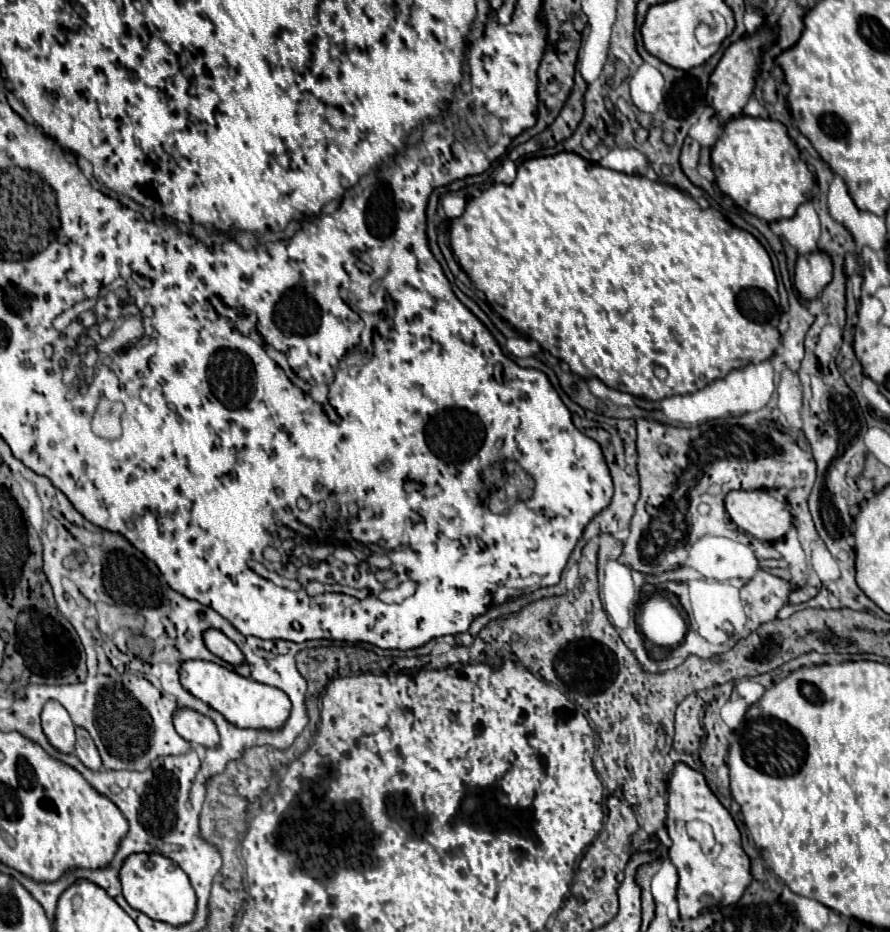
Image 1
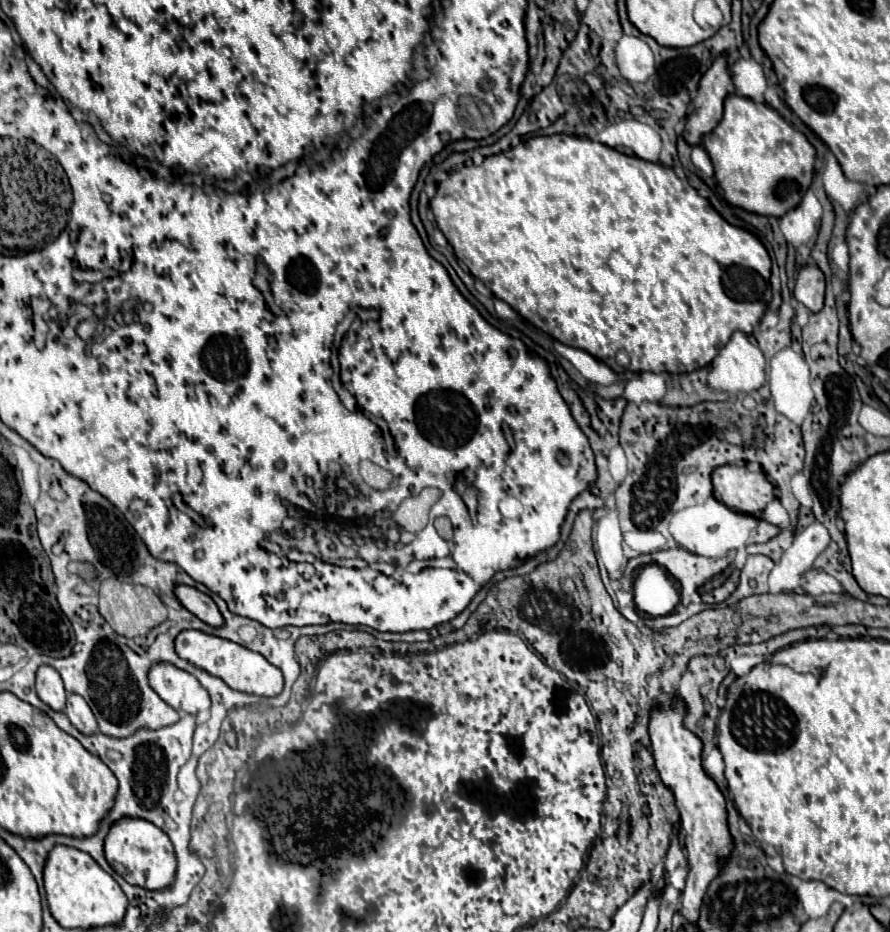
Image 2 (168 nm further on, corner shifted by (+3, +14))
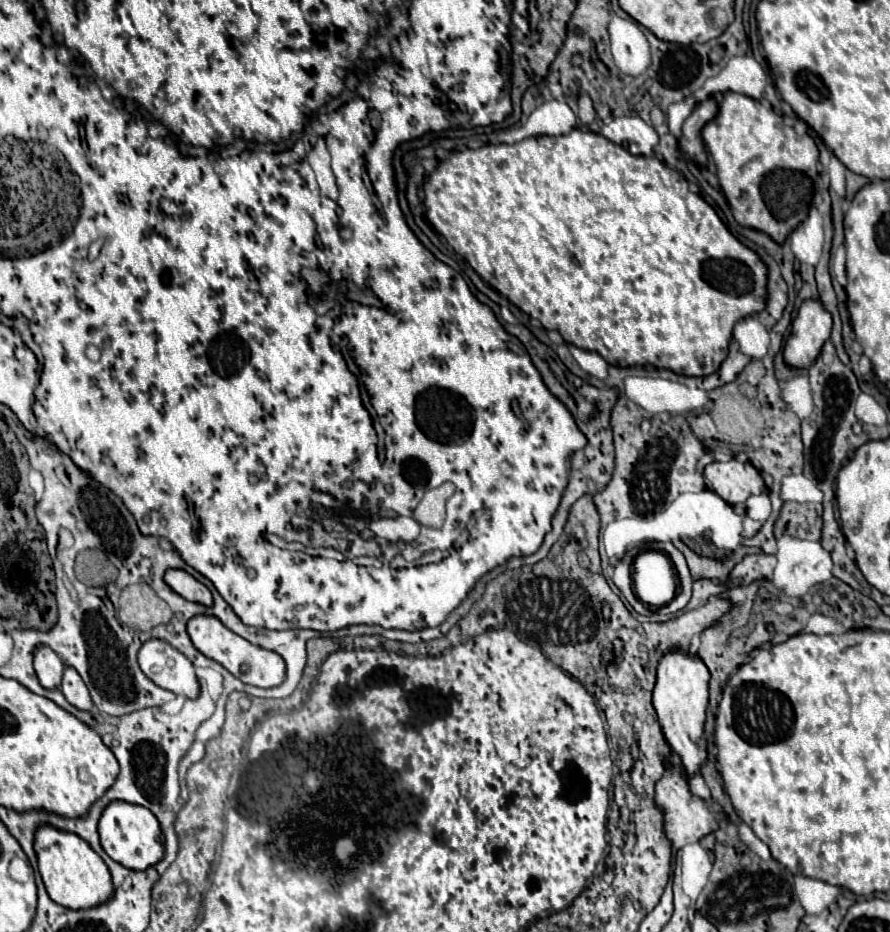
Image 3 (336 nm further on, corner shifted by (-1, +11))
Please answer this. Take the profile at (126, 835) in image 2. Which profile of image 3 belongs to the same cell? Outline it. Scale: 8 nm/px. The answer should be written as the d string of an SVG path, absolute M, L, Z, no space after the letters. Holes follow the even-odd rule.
M115 801L107 805L107 809L99 819L99 835L105 853L113 861L133 871L145 871L151 865L157 865L165 857L165 837L161 825L157 817L141 805L127 805L123 801Z

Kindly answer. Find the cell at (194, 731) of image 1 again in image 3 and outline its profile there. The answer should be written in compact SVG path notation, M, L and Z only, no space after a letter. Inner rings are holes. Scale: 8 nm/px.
M151 639L139 651L141 671L161 689L185 699L197 699L201 693L193 663L165 641Z

